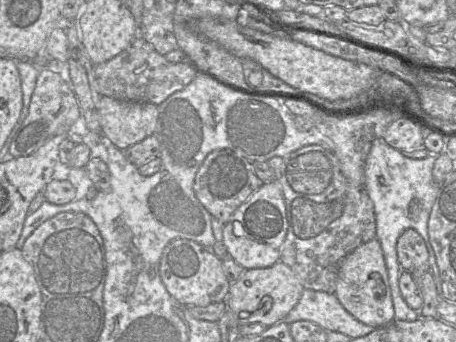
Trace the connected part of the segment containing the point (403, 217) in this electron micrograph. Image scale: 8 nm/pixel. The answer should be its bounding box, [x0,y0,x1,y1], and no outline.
[364,138,439,321]

